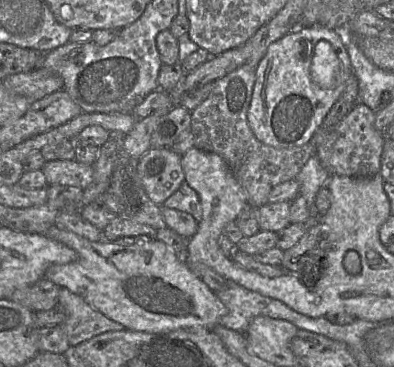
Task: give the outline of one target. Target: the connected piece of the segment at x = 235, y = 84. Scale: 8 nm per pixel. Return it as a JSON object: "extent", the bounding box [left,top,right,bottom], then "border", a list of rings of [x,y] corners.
{"extent":[191,64,315,208],"border":[[[244,64],[214,81],[207,99],[191,111],[191,131],[194,147],[220,156],[242,186],[248,205],[259,208],[268,203],[275,186],[296,178],[309,158],[315,155],[315,147],[309,141],[294,148],[274,148],[255,137],[247,120],[255,80],[255,69]]]}

